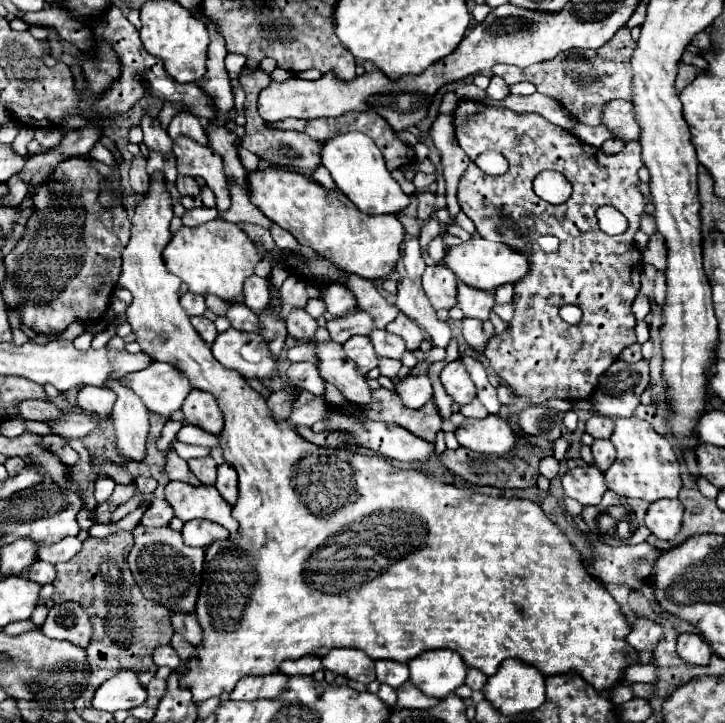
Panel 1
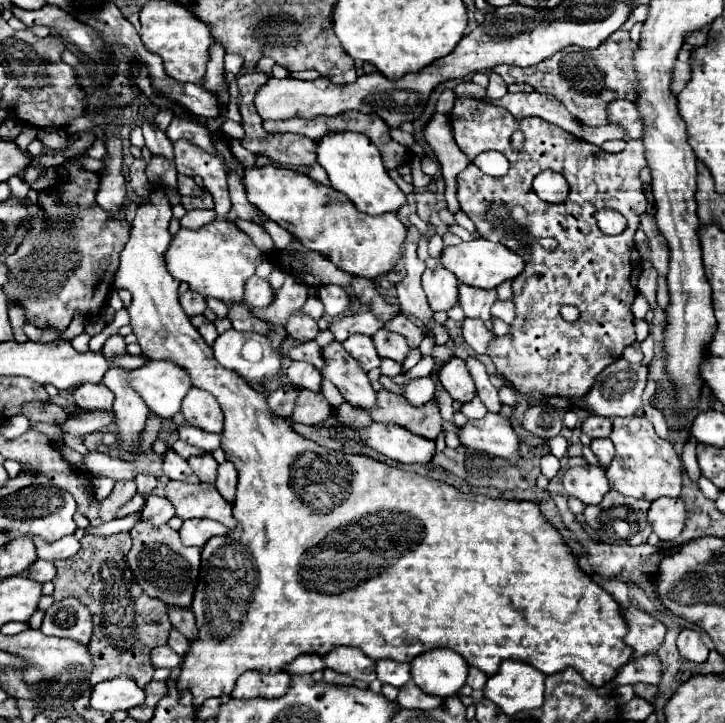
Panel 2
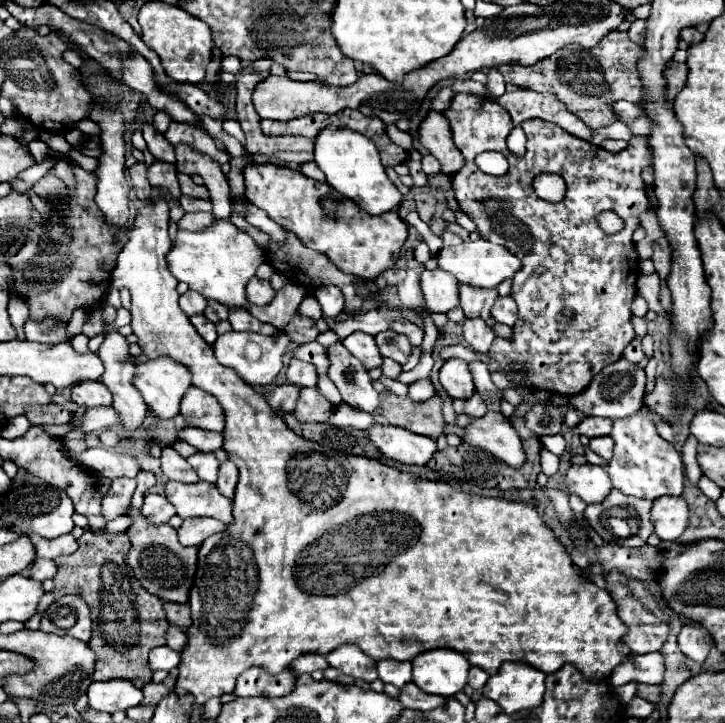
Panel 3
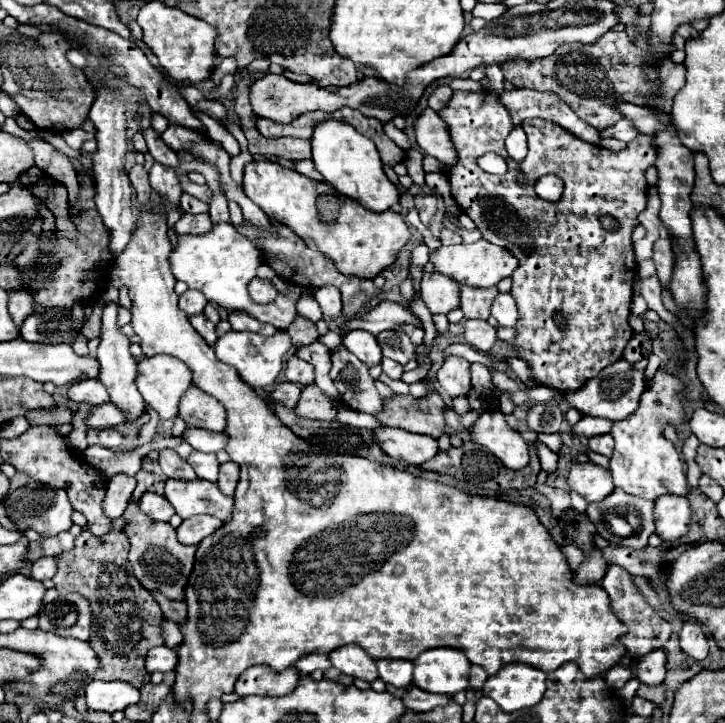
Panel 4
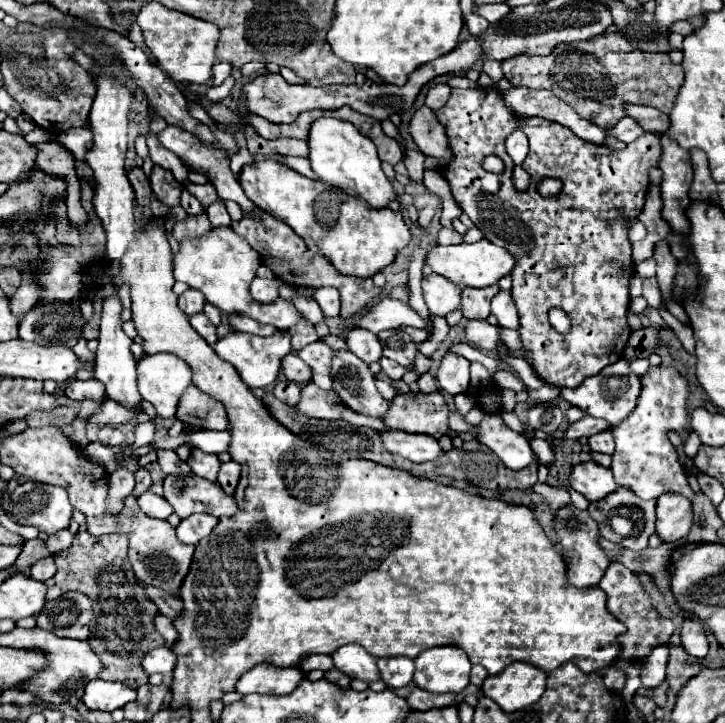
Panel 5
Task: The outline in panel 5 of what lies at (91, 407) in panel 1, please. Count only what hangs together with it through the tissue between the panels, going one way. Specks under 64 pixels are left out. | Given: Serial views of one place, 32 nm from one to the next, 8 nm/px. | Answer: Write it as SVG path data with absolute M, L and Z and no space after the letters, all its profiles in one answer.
M90 378L90 380L70 380L66 384L64 394L72 400L86 400L86 398L102 400L106 392L104 392L104 384L100 384L100 380Z

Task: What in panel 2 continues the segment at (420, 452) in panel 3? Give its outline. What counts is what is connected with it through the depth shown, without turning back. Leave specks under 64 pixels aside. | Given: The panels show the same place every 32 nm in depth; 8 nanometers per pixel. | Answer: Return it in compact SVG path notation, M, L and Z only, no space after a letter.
M372 422L368 428L360 430L362 440L376 452L404 464L428 464L436 452L432 440L424 440L400 426Z

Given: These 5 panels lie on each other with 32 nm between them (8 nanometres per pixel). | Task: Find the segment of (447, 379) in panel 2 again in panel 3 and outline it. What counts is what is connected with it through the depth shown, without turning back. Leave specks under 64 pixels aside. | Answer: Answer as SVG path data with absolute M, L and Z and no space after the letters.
M448 358L440 368L440 384L450 398L470 398L474 392L468 362L460 358Z

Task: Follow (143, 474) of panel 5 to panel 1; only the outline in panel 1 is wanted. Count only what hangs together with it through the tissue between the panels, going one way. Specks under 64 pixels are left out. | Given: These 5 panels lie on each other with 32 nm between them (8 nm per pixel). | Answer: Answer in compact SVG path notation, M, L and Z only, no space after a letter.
M138 476L134 482L136 482L138 492L140 492L142 496L150 496L150 494L156 490L156 486L158 486L158 482L156 482L154 478L146 478L146 476Z

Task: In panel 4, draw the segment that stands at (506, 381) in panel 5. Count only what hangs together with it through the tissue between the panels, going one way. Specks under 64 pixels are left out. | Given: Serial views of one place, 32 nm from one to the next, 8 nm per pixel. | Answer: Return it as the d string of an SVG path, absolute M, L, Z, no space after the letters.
M492 372L492 382L494 382L494 386L498 390L516 392L516 390L522 390L524 388L524 384L518 378L514 378L514 376L506 374L506 372Z

